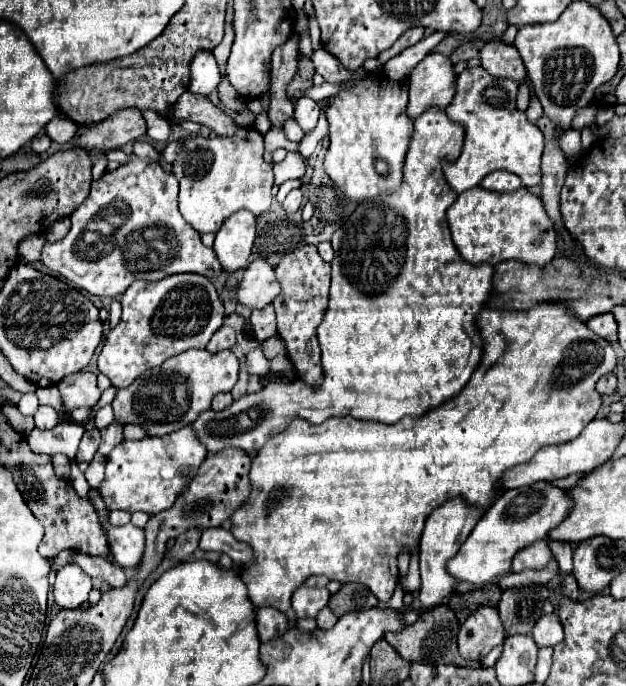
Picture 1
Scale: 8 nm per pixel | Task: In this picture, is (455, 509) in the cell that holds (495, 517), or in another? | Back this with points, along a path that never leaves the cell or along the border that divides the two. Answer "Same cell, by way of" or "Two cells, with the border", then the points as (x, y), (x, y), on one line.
Two cells, with the border (446, 563), (458, 553), (462, 542), (468, 538), (469, 533), (472, 532), (480, 518), (487, 512), (487, 507)

